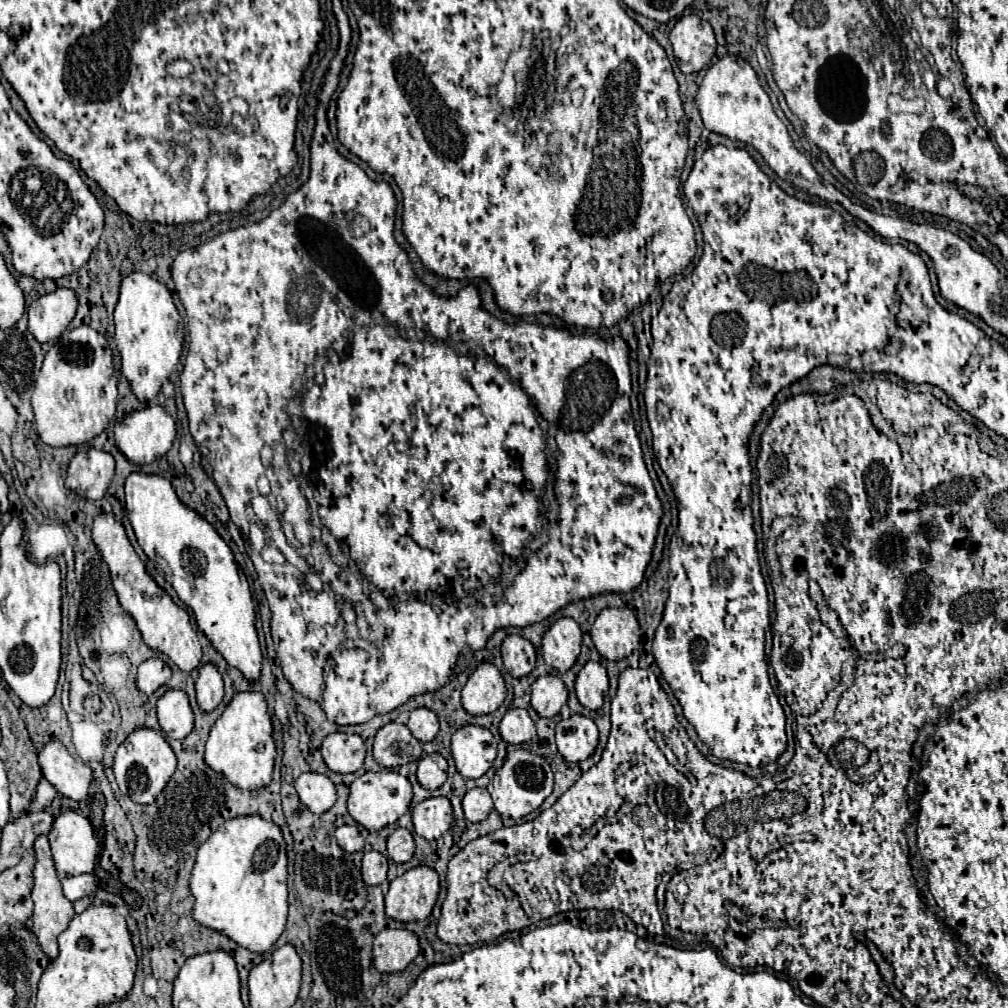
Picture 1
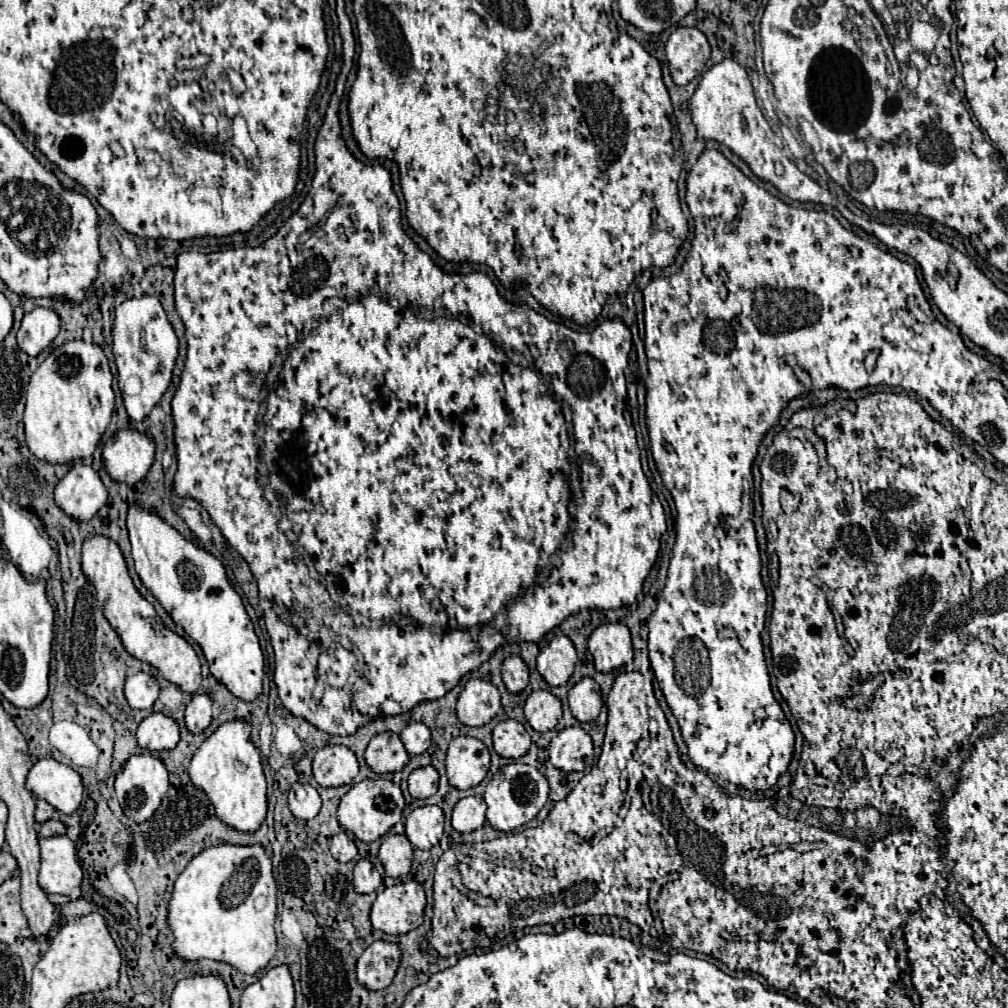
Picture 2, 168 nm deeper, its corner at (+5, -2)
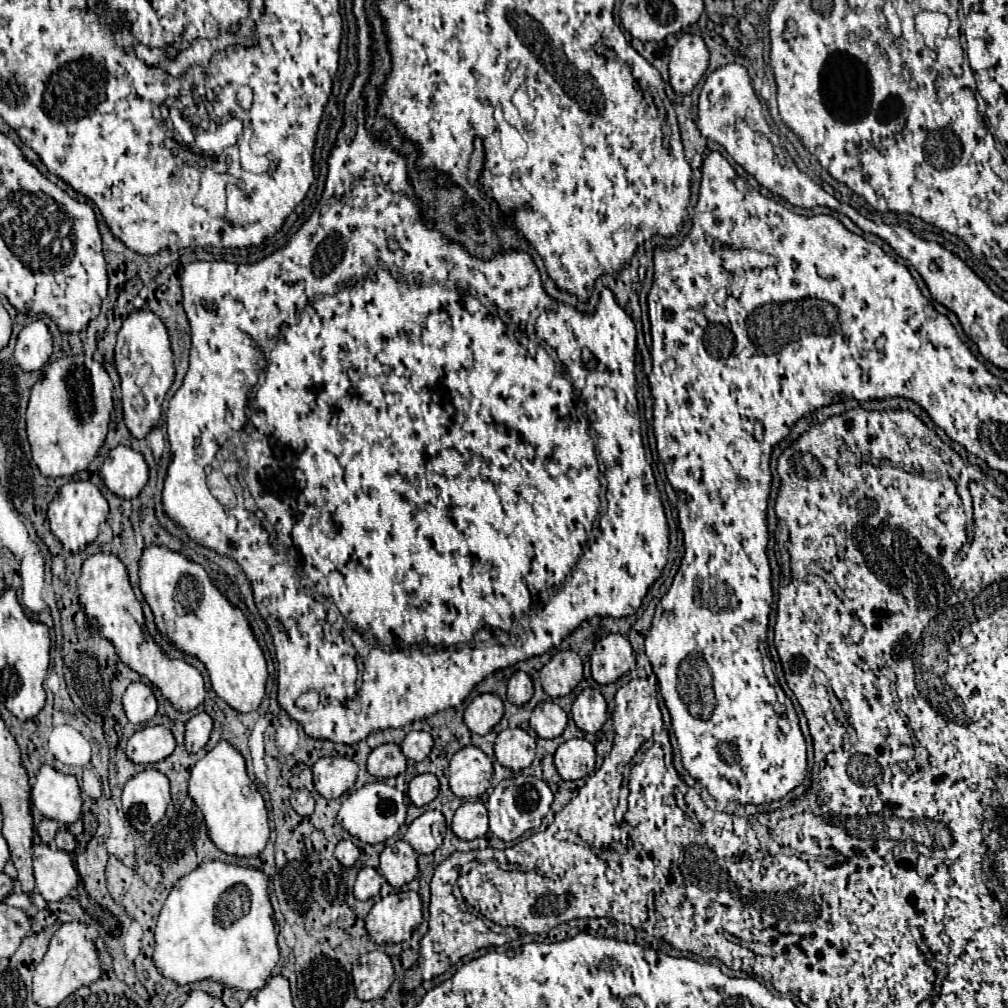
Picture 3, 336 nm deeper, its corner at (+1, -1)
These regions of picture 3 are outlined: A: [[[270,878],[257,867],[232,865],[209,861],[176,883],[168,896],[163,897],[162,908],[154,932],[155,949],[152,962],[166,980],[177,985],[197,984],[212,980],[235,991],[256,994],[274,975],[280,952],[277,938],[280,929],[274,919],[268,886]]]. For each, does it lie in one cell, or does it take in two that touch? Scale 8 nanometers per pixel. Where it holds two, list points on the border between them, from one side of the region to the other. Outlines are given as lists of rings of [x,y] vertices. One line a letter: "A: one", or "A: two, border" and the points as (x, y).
A: one

